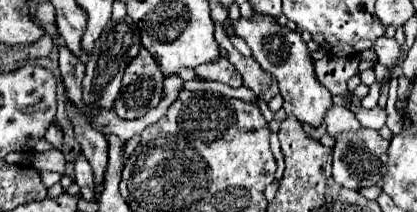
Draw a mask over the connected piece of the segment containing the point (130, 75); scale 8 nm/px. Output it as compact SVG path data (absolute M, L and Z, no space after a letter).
M140 46L138 56L128 64L122 90L114 102L114 110L124 120L144 116L150 108L156 108L162 92L162 70L154 56Z

